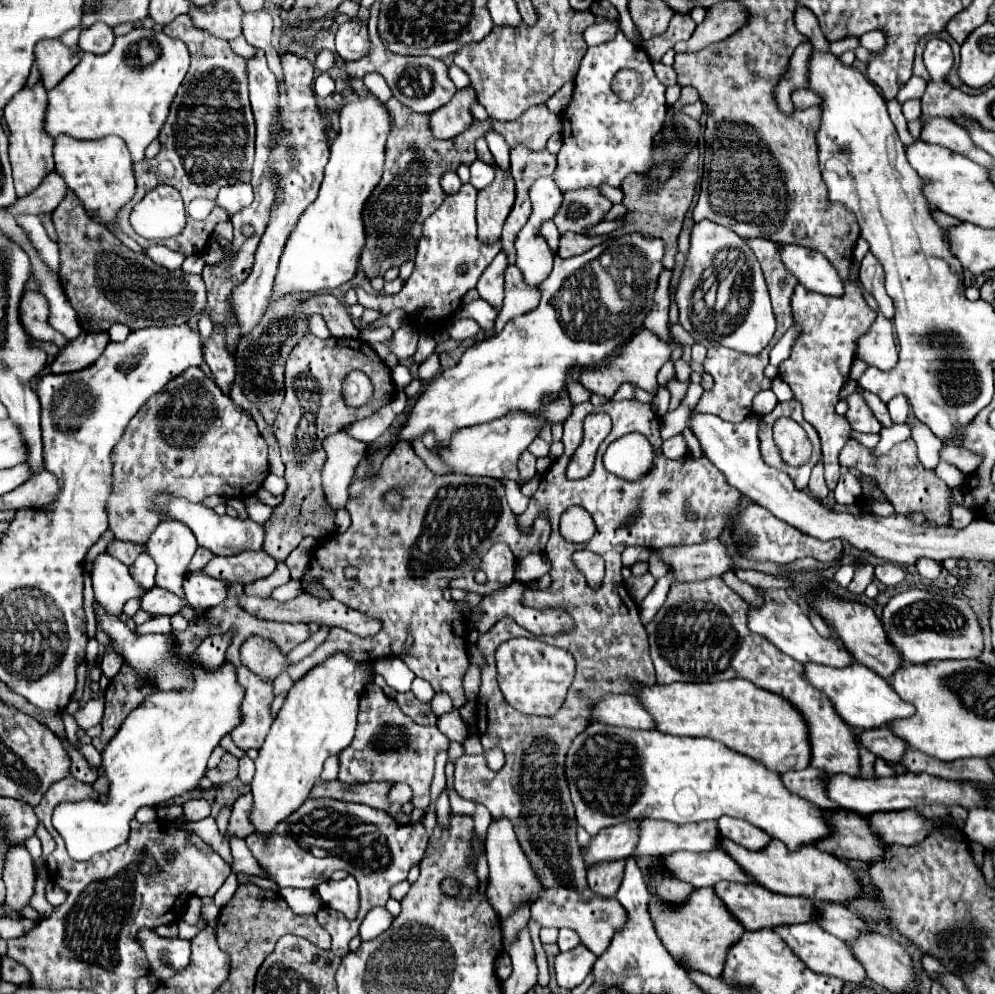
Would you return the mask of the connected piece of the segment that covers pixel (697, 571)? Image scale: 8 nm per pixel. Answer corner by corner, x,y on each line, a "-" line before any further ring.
707,540
693,546
657,550
671,566
677,580
703,580
729,570
729,552
721,540

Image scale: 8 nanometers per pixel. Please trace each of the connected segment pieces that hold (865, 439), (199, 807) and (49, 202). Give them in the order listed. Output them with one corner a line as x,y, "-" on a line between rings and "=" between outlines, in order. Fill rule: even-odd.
851,432
851,438
857,440
868,448
874,448
880,441
879,434
864,434
859,432
=
197,798
197,800
187,800
183,804
183,816
187,820
201,820
201,818
207,818
211,812
211,804
203,798
=
53,170
51,174
47,174
47,178
43,178
43,184
39,184
39,188
35,188
31,194
23,198
17,198
15,206
7,206
3,210
11,216
53,212
57,204
63,200
65,192
67,192
65,180

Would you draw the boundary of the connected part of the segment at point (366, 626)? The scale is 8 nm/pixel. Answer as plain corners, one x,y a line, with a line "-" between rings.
301,594
289,602
277,602
273,598
255,598
255,596
241,596
239,604
249,612
249,614
255,614
263,620
277,620
277,622
303,622
303,624
309,624
309,622
315,622
317,626
341,626
357,636
371,636
371,634
377,634
381,624
379,620
373,620
365,614
359,614
357,610
351,610
347,606
343,606
341,602
329,598
329,600
323,600
323,598
317,598
313,594

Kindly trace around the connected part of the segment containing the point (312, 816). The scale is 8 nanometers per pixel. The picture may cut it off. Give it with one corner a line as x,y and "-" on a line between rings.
307,800
295,814
289,814
271,834
249,834
245,838
251,854
257,858
259,866
267,872
267,876
277,882
279,886
295,886
295,888
315,888
319,886
319,876
331,876
335,870
347,870
357,882
359,882
359,912
355,920
347,920
341,912
333,908
321,908
317,912
317,922
331,934
333,946
331,952
343,958
349,952
349,942
353,936
357,936
357,928
367,914
367,910
375,906
385,906
389,900
389,890
393,884
407,878
407,872
413,864
421,862
425,848
427,848
427,834
423,824
405,826
399,824
395,818
391,818
385,810
377,810
363,804
351,804
351,802
339,802
339,800

